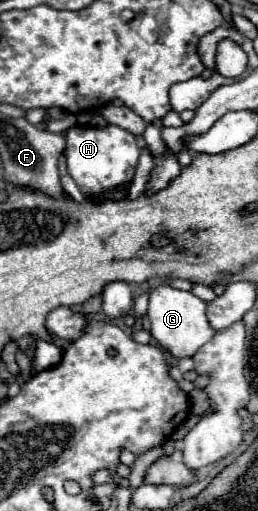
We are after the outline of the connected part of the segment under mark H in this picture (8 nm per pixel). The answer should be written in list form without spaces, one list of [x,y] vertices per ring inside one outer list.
[[[108,124],[104,128],[96,126],[74,126],[66,134],[66,164],[68,172],[82,190],[82,194],[102,200],[102,198],[122,198],[124,192],[120,186],[128,184],[134,178],[136,162],[140,156],[140,148],[132,132]]]

